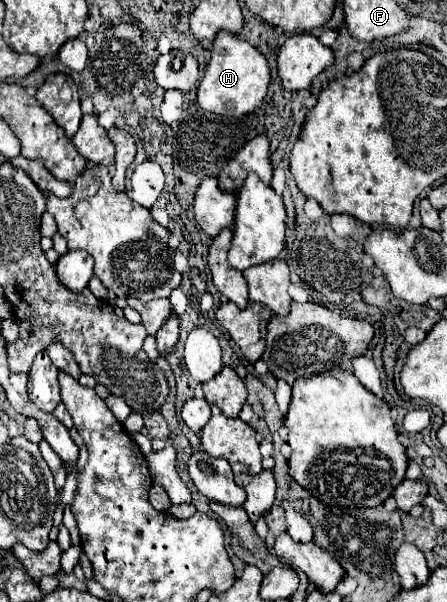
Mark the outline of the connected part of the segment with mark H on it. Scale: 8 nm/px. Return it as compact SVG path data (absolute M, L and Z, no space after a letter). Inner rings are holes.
M220 35L216 37L216 43L212 47L212 57L206 65L204 79L198 87L198 105L204 111L242 119L244 115L258 109L266 97L270 85L270 69L266 63L266 57L254 49L248 41L236 37L236 35Z

